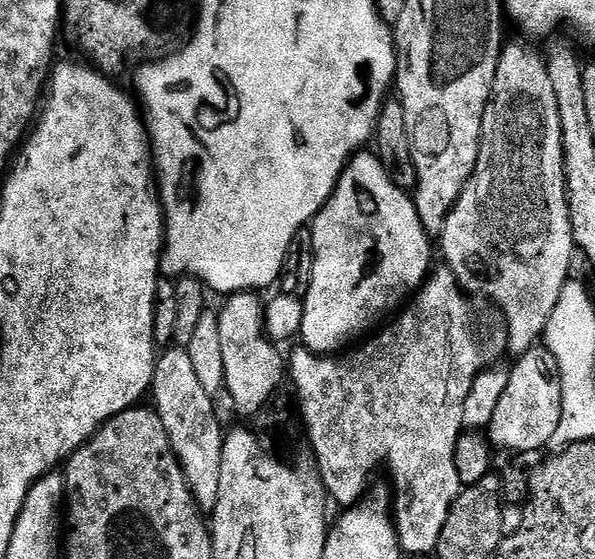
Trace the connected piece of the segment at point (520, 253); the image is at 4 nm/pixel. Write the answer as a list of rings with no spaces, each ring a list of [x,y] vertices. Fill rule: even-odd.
[[[507,42],[500,53],[500,61],[496,65],[496,81],[492,85],[490,104],[484,109],[484,125],[482,126],[482,140],[480,153],[476,161],[476,169],[466,183],[466,188],[460,193],[456,205],[448,213],[448,221],[444,221],[444,229],[440,236],[442,242],[442,255],[445,266],[451,273],[462,290],[471,297],[483,295],[486,299],[494,299],[493,306],[504,316],[506,331],[510,334],[509,350],[515,356],[520,356],[530,350],[543,338],[543,331],[548,325],[552,309],[556,308],[556,301],[560,298],[560,291],[564,288],[566,280],[571,278],[570,262],[576,256],[572,221],[570,220],[570,198],[566,192],[566,166],[564,165],[564,145],[560,133],[560,109],[556,105],[556,92],[552,90],[552,77],[546,72],[546,60],[538,56],[526,43]]]

